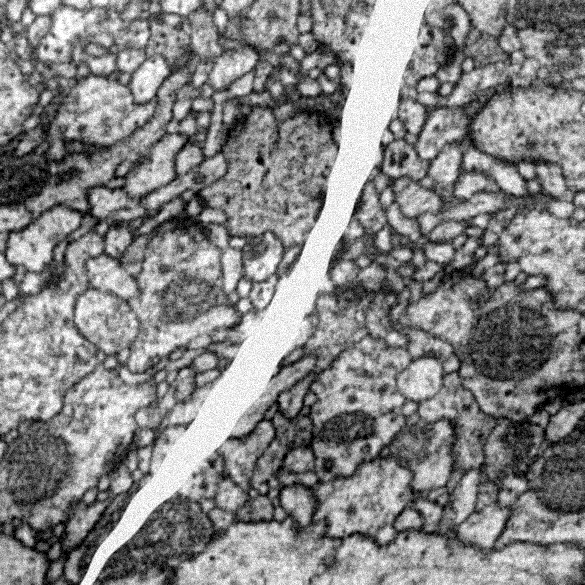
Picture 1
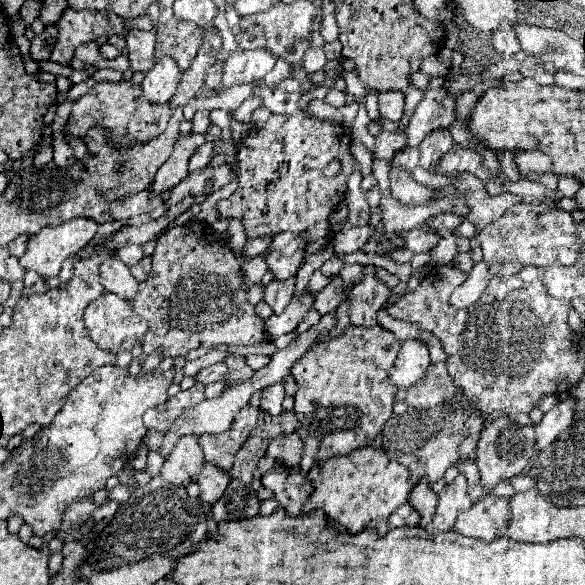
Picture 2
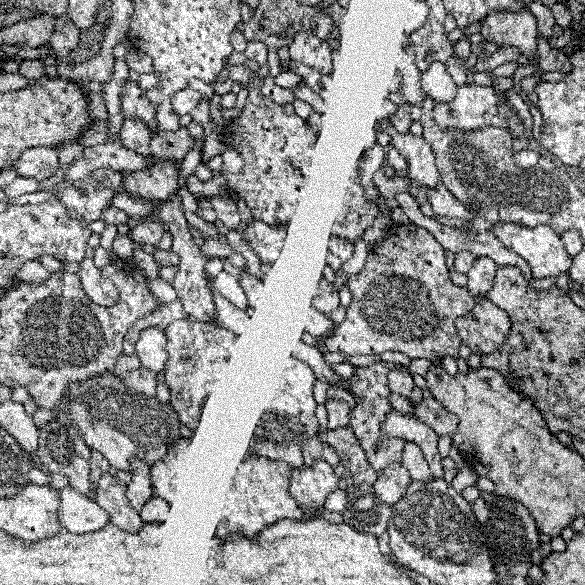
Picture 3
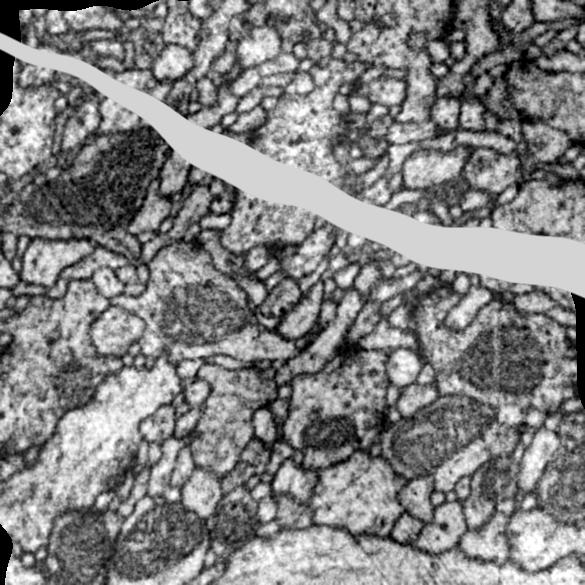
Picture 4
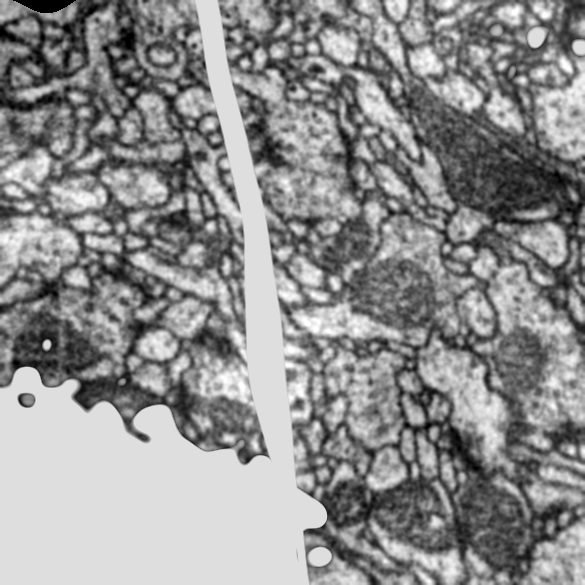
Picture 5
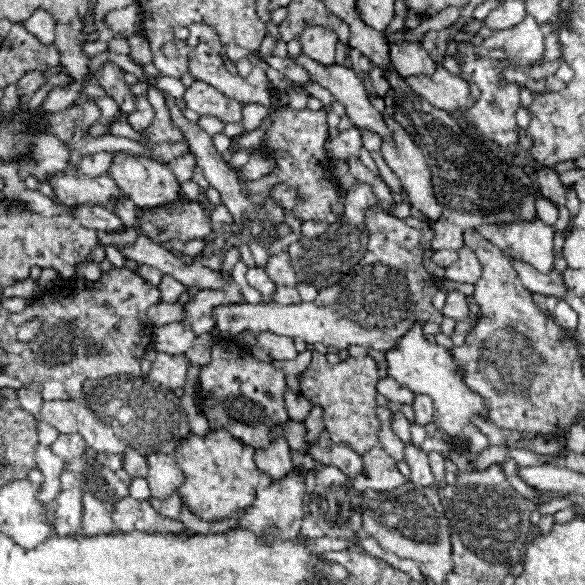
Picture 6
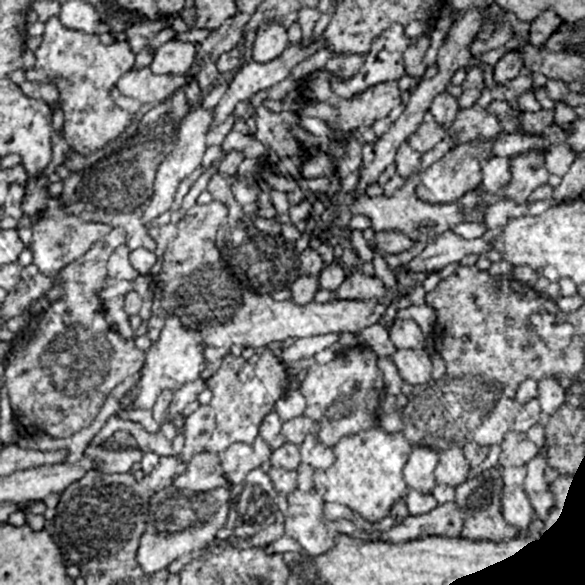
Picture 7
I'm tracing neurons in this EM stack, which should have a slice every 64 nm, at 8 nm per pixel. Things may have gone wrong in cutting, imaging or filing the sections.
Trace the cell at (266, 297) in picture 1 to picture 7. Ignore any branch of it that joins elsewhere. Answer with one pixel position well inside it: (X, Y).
(311, 264)

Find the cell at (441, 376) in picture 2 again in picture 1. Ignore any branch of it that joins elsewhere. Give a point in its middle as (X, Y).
(471, 430)

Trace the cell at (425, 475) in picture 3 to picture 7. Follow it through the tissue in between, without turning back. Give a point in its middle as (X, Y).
(199, 426)

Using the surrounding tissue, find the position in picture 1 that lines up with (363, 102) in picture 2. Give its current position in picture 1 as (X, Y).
(342, 91)

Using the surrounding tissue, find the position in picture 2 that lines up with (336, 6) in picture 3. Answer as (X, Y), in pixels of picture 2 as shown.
(223, 15)

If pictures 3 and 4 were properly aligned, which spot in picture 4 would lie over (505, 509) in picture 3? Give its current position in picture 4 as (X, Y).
(82, 527)

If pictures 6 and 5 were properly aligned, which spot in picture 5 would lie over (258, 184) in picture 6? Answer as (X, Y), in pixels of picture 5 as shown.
(268, 182)

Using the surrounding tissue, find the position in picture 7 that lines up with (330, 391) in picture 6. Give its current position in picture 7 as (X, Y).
(254, 391)

